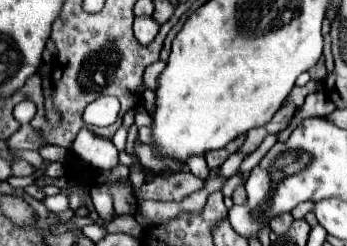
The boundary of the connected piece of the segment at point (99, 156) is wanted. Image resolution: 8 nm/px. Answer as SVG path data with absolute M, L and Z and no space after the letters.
M83 128L77 134L77 138L71 144L71 150L83 162L87 162L87 166L91 166L95 170L111 170L113 166L119 164L117 148L113 146L113 142L107 138L99 138L99 136L91 134L87 128Z

